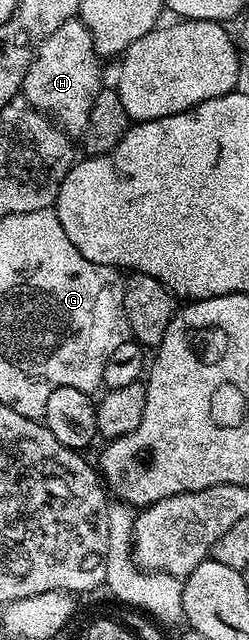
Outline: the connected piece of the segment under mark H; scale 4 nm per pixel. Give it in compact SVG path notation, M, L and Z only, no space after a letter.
M81 19L66 21L60 27L49 30L36 49L26 77L22 80L21 96L25 97L38 112L45 113L58 128L71 135L86 132L96 95L104 87L98 66L100 60L88 27Z

